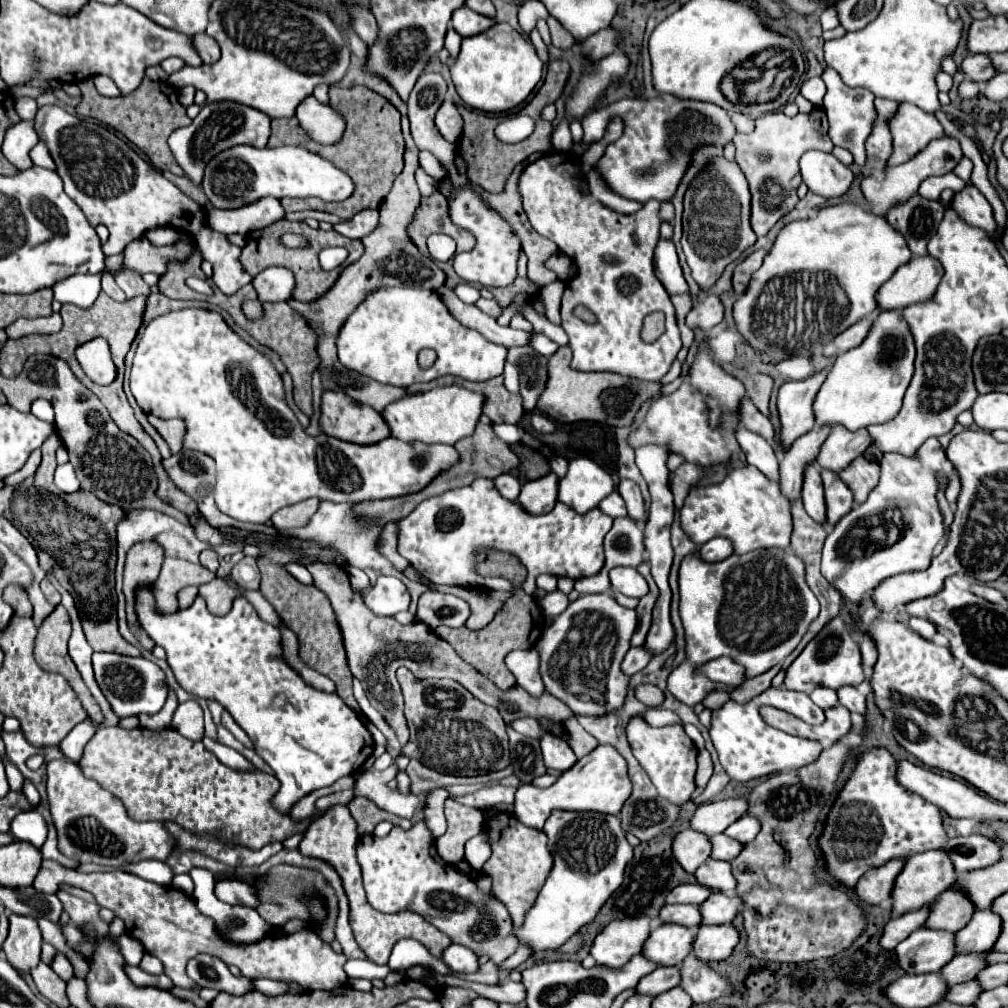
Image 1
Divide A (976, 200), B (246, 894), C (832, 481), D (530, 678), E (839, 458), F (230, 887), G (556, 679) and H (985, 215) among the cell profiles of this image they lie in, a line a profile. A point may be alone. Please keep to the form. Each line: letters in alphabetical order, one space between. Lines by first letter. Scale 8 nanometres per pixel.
A H
B F
C
D
E
G

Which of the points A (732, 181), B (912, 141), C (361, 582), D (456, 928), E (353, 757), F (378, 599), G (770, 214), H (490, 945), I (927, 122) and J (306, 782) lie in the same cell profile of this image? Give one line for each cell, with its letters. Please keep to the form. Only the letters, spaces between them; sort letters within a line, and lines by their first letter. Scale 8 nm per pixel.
A
B I
C
D H
E J
F
G

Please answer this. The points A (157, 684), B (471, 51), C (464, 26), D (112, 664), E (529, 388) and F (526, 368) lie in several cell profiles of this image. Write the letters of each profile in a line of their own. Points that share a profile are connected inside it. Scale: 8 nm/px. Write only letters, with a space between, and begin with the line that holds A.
A D
B
C
E F

